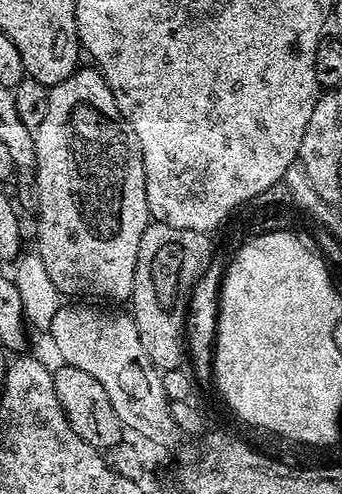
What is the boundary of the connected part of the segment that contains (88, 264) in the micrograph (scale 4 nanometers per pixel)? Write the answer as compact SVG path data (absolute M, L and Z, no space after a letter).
M94 65L80 66L65 81L50 87L46 95L43 116L33 127L35 199L39 202L39 220L35 223L37 254L63 297L84 295L87 299L130 300L141 233L152 222L137 133L133 133L133 125L117 109L113 89L109 89L105 77Z

